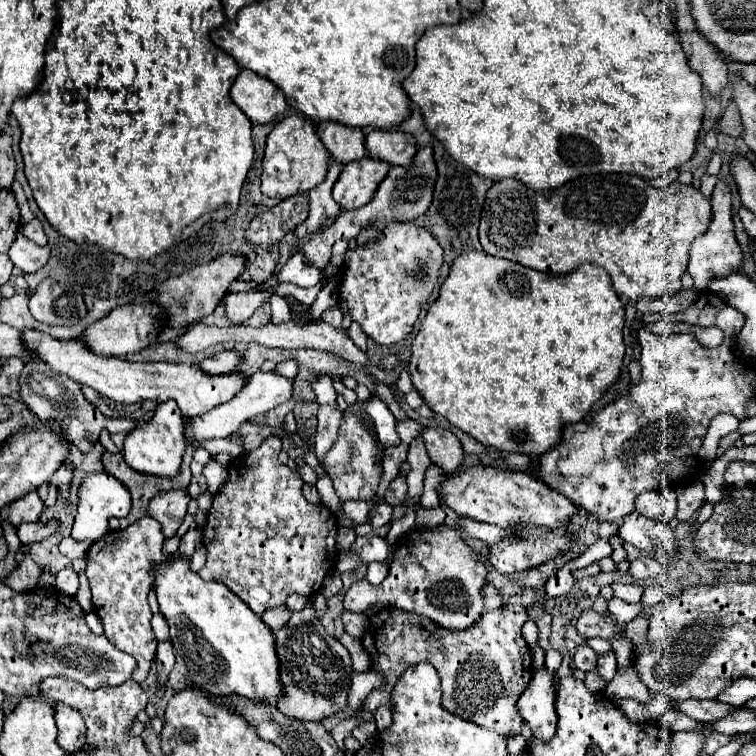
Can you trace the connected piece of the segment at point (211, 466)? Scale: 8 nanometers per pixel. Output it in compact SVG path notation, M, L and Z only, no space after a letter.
M208 461L204 467L204 477L206 477L206 487L208 491L214 495L216 491L220 491L220 487L226 483L226 467L216 463L216 461Z

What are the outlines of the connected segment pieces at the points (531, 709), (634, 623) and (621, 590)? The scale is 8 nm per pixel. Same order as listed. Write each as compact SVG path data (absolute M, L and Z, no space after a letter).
M546 669L536 671L530 685L526 687L526 691L522 693L522 697L518 699L518 711L522 715L522 719L530 725L532 729L532 737L540 743L546 743L552 739L552 735L556 733L556 709L554 709L554 681L556 681L556 673L548 673Z
M638 615L626 624L626 634L634 643L641 645L646 642L649 621L644 615Z
M614 583L612 589L614 589L614 597L624 599L624 601L628 601L628 603L640 603L642 593L644 593L644 587L640 587L640 585L622 585L622 583Z

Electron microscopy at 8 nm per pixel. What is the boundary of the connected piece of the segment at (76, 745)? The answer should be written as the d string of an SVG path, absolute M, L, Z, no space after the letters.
M56 703L54 719L58 727L58 737L56 737L58 745L68 753L80 751L80 745L84 745L84 737L86 737L86 725L80 713L64 703Z

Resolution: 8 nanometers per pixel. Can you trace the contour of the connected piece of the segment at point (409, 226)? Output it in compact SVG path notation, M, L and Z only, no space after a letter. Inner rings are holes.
M394 223L384 229L384 235L376 243L346 253L344 273L340 277L342 313L350 313L376 343L398 343L412 331L436 285L440 267L442 249L428 231L414 223ZM342 301L346 305L342 305Z

